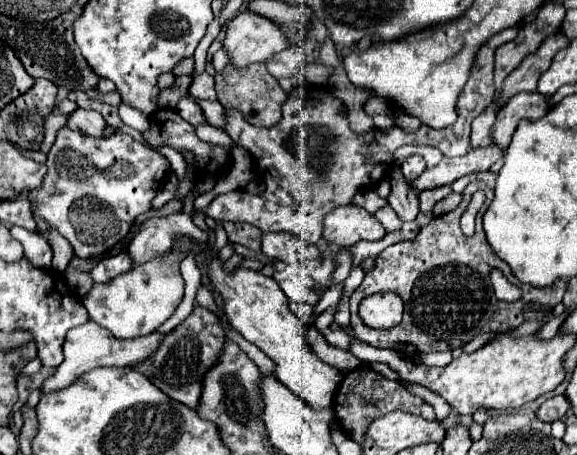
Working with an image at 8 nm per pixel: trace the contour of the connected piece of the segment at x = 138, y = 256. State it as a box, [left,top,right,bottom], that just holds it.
[127,212,207,264]

